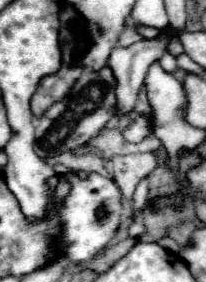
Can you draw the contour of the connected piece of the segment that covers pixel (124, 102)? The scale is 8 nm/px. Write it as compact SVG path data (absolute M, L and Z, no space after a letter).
M167 27L161 31L159 37L143 39L139 43L133 43L129 47L113 49L107 67L111 67L115 77L115 115L123 117L129 115L135 109L137 95L141 91L145 73L153 61L157 61L165 51L171 39L177 37L177 31L173 27Z

